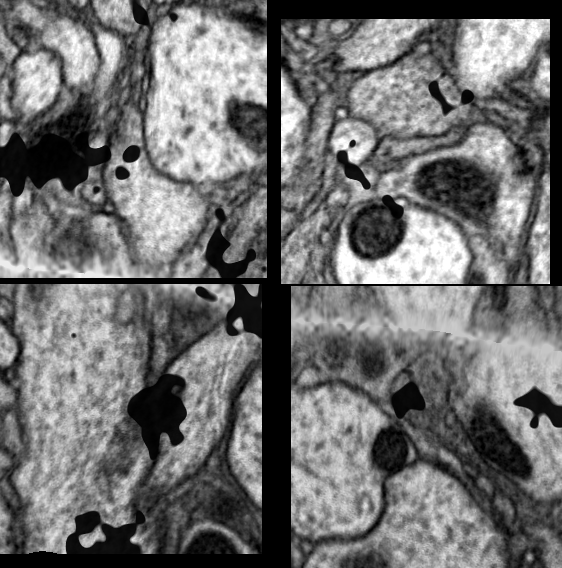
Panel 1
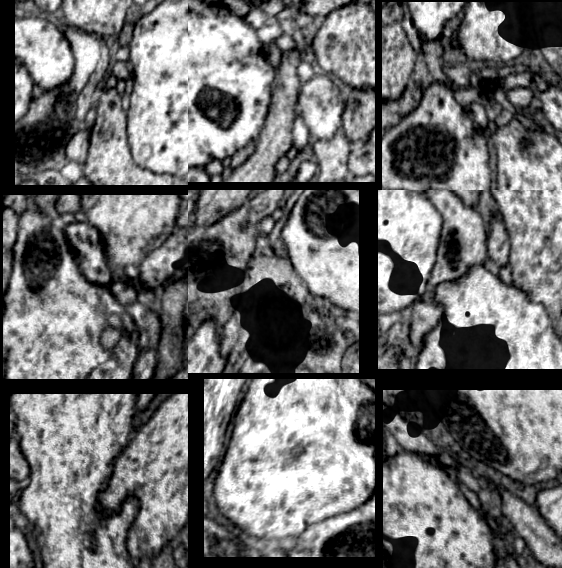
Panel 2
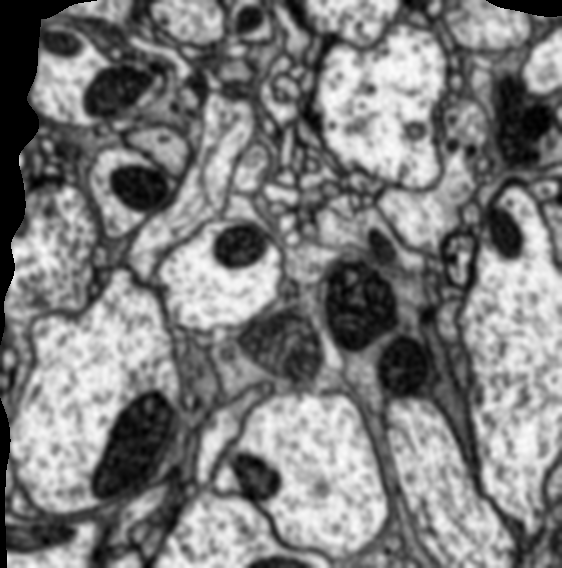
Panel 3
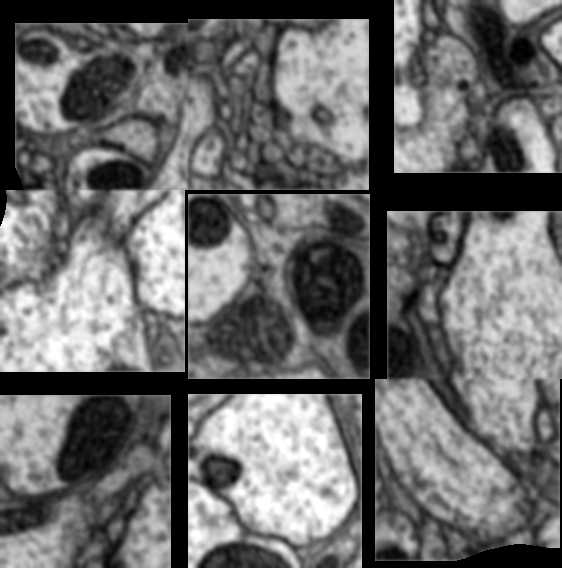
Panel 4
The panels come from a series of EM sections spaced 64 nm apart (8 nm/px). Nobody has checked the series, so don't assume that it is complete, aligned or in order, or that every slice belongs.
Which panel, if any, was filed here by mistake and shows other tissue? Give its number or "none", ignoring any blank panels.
none

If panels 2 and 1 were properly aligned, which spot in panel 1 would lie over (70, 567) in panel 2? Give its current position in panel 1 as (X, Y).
(61, 545)

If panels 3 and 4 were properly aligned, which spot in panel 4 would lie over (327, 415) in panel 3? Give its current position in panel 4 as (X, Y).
(291, 403)

